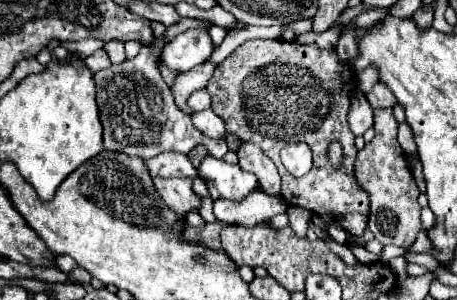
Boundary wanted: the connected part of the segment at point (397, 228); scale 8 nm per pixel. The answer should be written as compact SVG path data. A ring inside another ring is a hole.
M375 110L375 138L357 154L355 178L371 198L369 230L375 240L381 240L383 244L399 244L403 248L411 246L421 228L421 206L417 204L419 188L409 170L405 152L397 142L397 120L393 110Z

